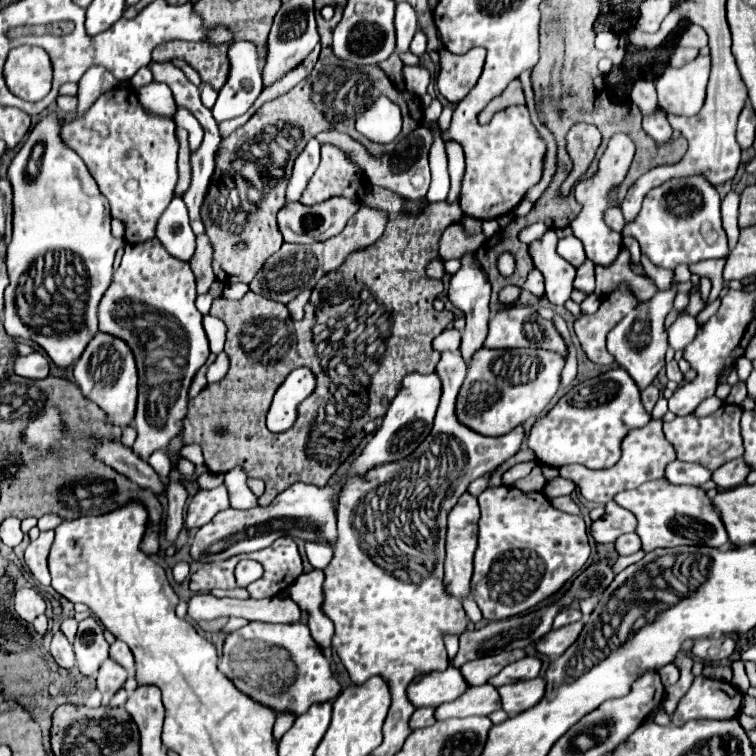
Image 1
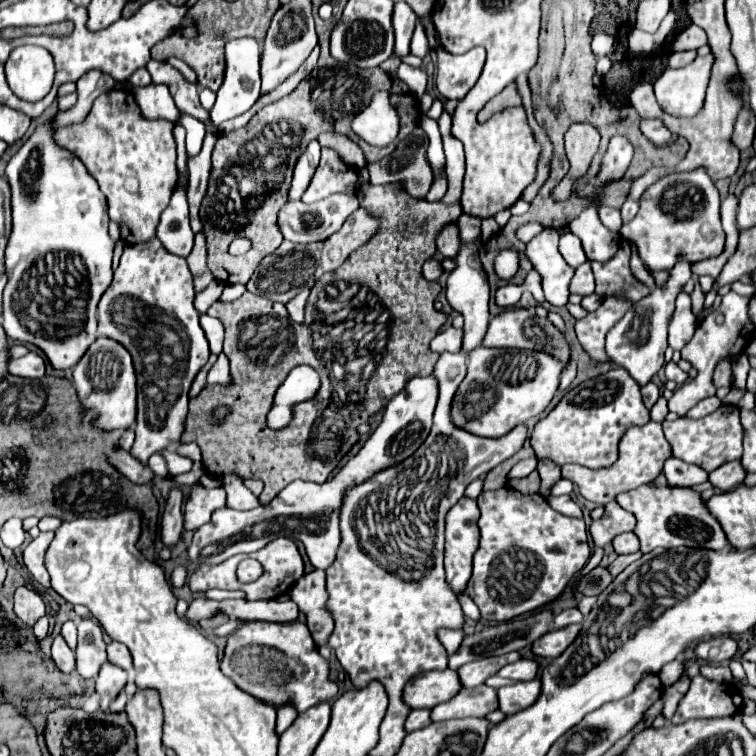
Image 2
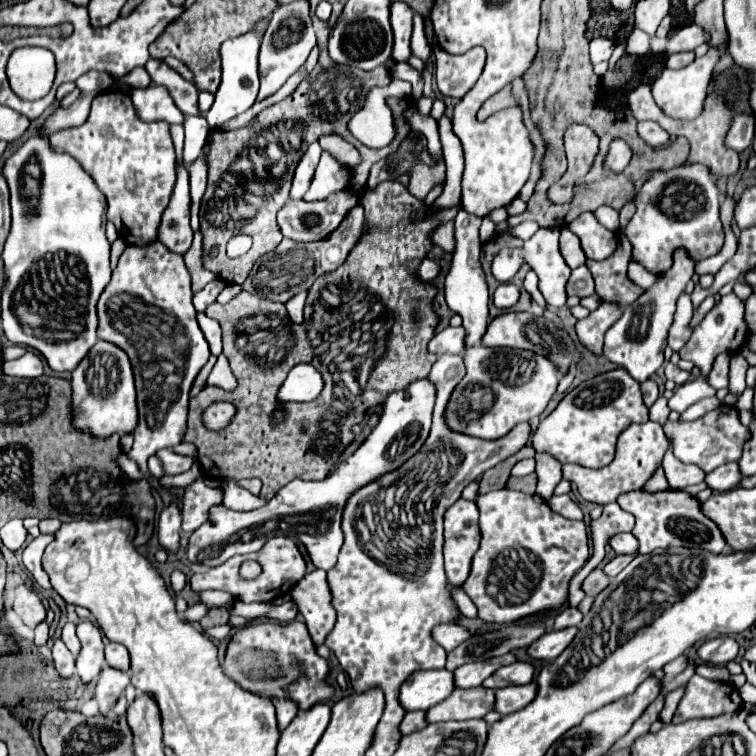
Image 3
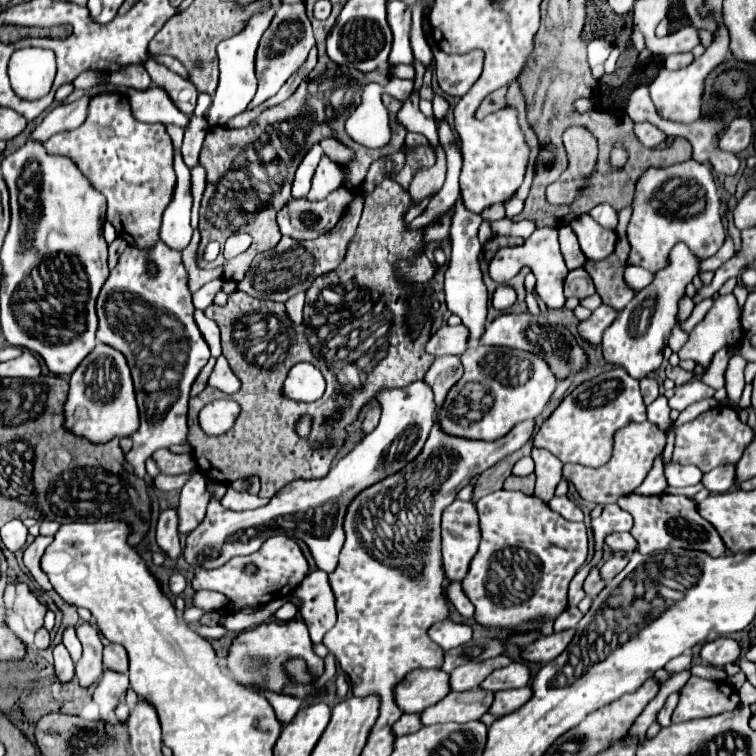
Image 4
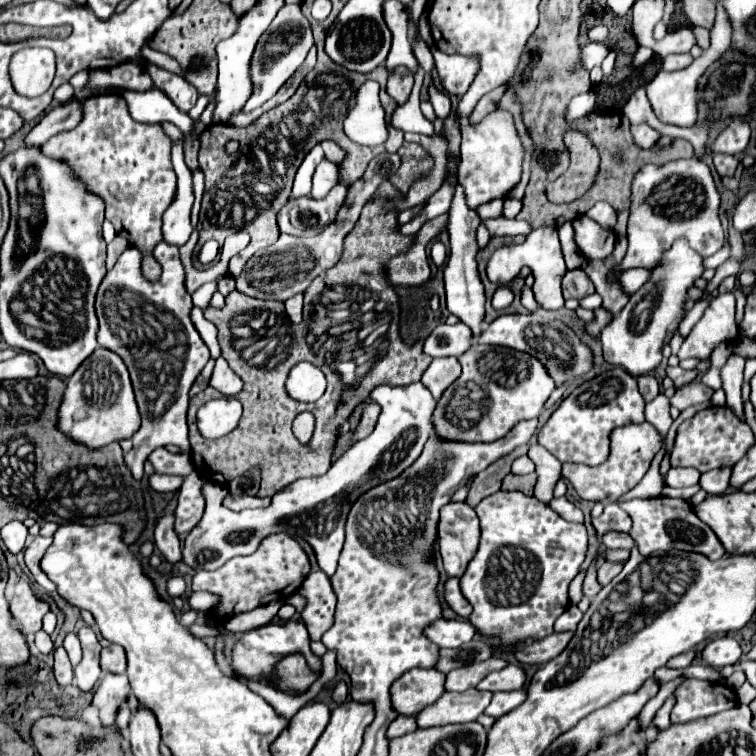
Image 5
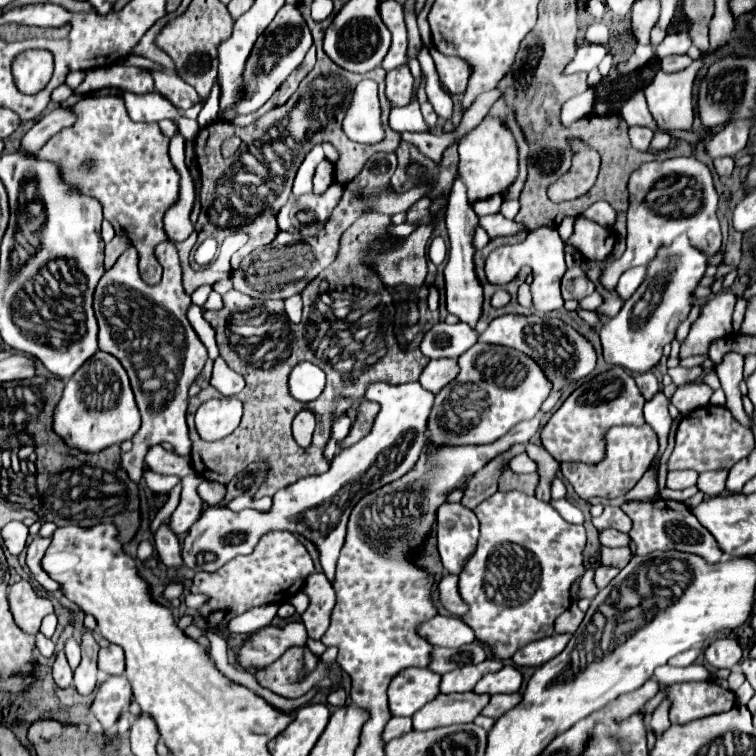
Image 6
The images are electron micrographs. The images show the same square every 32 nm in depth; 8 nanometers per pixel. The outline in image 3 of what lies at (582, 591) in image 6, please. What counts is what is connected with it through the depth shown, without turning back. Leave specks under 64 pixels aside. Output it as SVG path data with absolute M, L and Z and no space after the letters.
M596 566L590 574L588 574L588 578L584 580L584 584L582 584L582 590L588 594L588 596L598 596L606 586L608 586L608 576L604 576L604 572L602 572L602 568L600 566Z

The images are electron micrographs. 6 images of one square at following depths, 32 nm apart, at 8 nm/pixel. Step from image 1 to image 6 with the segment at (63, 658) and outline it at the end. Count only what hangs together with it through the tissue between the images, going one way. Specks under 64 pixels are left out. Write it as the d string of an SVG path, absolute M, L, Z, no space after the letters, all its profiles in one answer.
M64 652L56 654L56 662L52 666L52 676L54 676L54 682L58 688L68 688L72 686L72 670L64 658Z

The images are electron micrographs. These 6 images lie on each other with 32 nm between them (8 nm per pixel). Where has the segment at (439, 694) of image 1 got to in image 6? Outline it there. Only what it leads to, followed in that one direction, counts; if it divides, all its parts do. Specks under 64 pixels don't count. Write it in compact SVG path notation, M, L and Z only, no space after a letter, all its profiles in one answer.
M404 668L388 686L390 714L410 718L428 700L434 700L434 696L440 694L438 682L440 674L428 672L426 668Z

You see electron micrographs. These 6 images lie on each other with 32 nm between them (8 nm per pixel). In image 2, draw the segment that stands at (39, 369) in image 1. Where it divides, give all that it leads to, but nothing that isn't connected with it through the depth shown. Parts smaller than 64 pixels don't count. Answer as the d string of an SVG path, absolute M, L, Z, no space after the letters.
M28 352L26 356L8 362L8 374L22 378L42 378L46 374L46 362L36 352Z

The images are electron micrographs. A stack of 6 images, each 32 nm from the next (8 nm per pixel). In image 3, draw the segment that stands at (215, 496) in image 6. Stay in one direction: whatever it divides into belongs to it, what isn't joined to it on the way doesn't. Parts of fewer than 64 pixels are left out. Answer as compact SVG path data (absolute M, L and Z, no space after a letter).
M426 378L412 382L406 390L390 392L384 398L378 426L368 434L358 450L336 464L324 480L292 480L266 506L250 512L234 512L224 506L212 506L206 524L196 528L188 540L188 562L210 568L220 566L236 554L258 552L272 536L292 536L308 548L316 568L326 572L332 570L344 542L340 524L348 498L372 480L398 470L404 460L410 460L422 448L432 426L432 410L434 388Z

